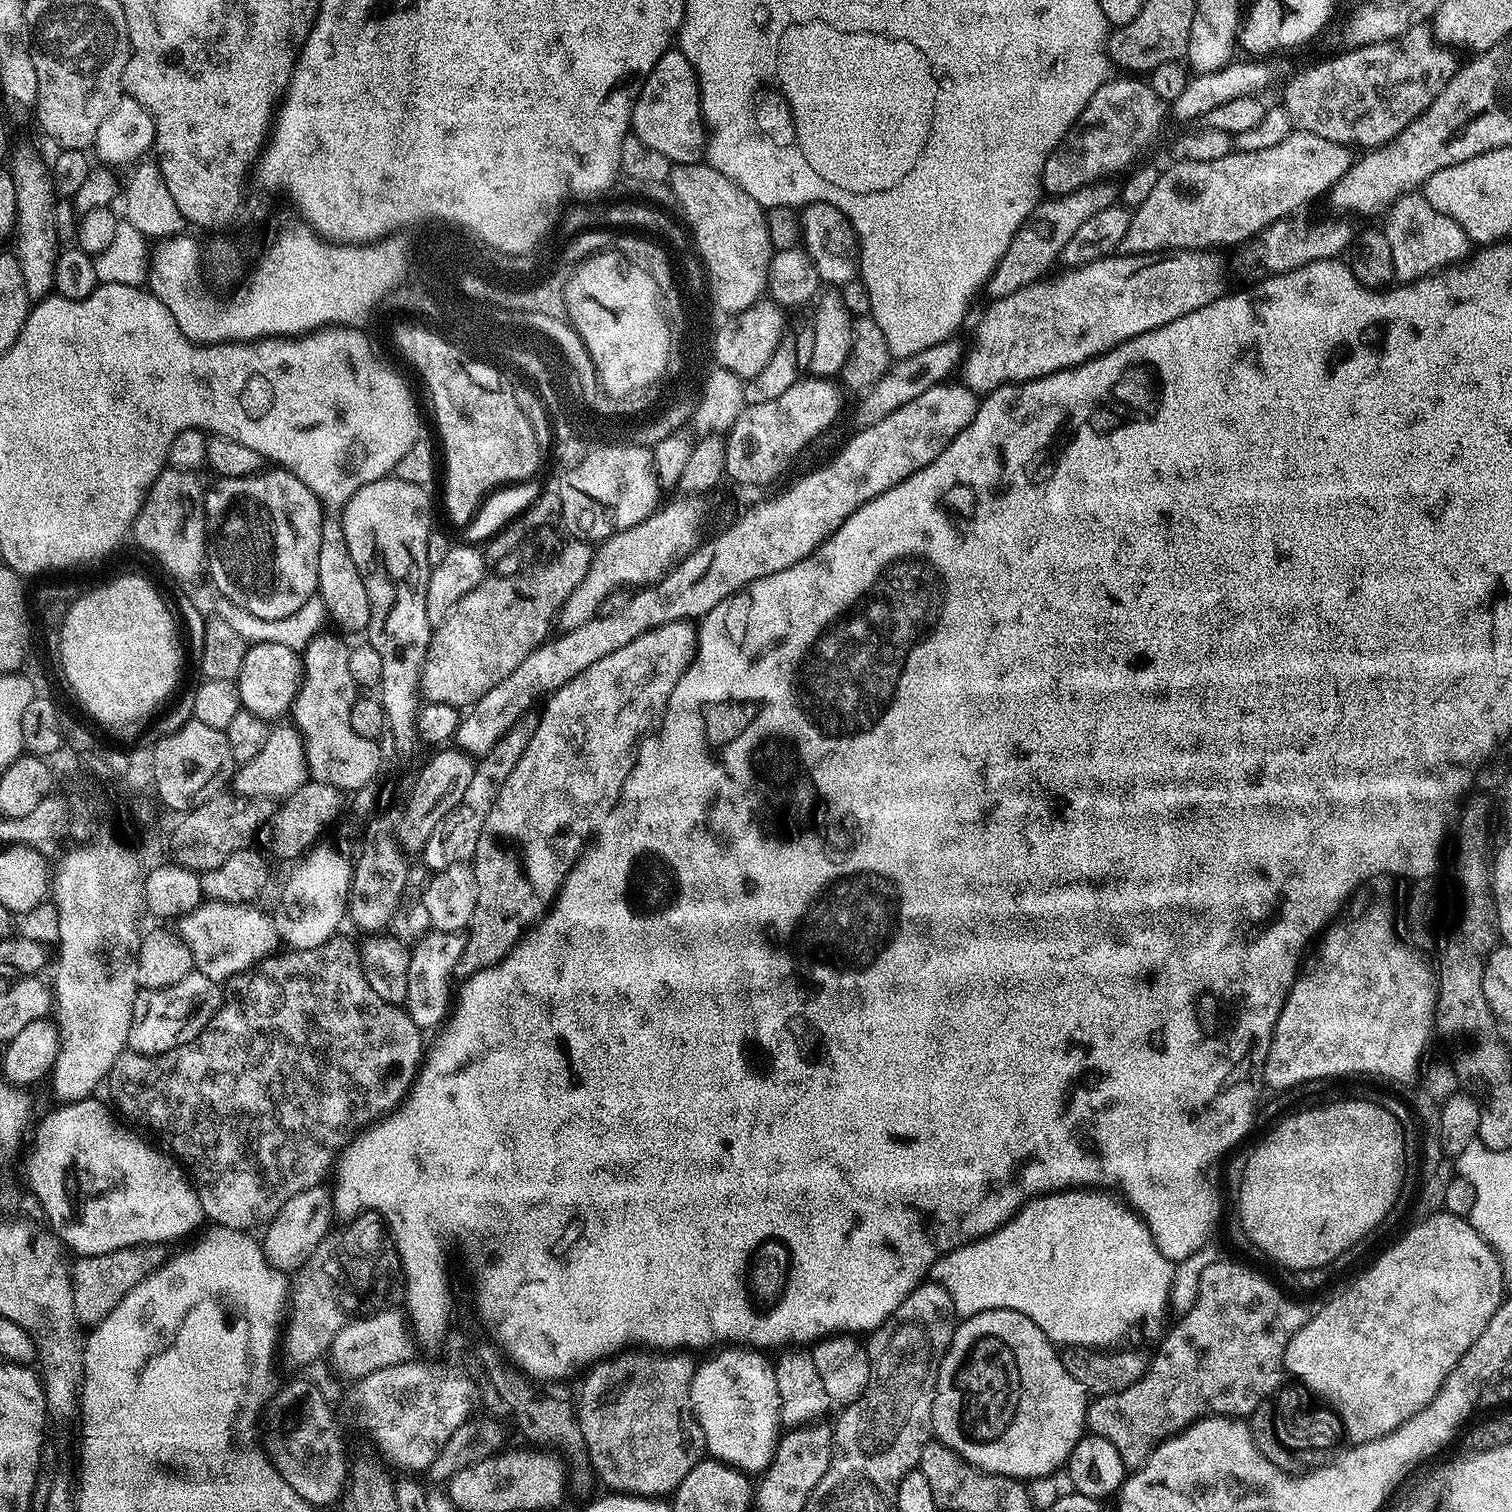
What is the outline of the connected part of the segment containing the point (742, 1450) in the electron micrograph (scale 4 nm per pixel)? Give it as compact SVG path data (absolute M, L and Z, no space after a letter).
M728 1346L716 1350L709 1360L700 1360L696 1365L696 1373L690 1382L690 1402L692 1413L696 1415L698 1426L704 1435L704 1447L709 1457L731 1464L745 1474L763 1473L772 1463L772 1455L776 1452L777 1443L782 1435L780 1419L780 1395L776 1381L776 1369L765 1353L747 1346Z

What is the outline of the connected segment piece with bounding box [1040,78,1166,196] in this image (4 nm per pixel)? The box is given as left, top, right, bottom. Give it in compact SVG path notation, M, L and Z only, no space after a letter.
M1109 78L1102 86L1098 86L1098 90L1094 90L1090 102L1086 102L1082 114L1072 123L1072 128L1062 138L1060 145L1053 150L1050 158L1046 158L1040 183L1048 196L1061 196L1073 192L1089 184L1095 184L1101 178L1112 178L1115 172L1127 173L1141 159L1139 156L1155 142L1156 135L1164 124L1164 112L1166 116L1165 101L1160 100L1158 94L1154 94L1154 90L1143 79L1128 79L1132 80Z

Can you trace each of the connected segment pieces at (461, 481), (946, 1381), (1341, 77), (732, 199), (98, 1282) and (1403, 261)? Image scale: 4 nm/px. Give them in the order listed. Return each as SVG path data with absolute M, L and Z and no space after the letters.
M412 330L404 331L401 336L394 341L395 347L400 348L400 352L409 360L410 363L416 364L416 372L424 379L424 388L428 391L428 396L432 399L432 416L436 419L436 428L440 431L440 444L444 447L444 456L442 452L442 480L444 476L444 508L448 511L448 516L453 520L457 526L463 526L468 523L469 520L475 516L477 510L480 509L481 504L484 503L486 497L509 485L515 484L521 480L531 480L537 475L536 471L540 468L540 456L542 456L542 450L538 446L536 441L536 435L532 428L528 428L524 425L524 416L520 416L516 412L516 407L510 406L510 401L506 394L498 394L498 390L494 386L489 386L487 383L479 384L477 377L473 373L464 369L464 364L458 362L458 356L452 353L451 350L446 350L446 346L440 345L434 338L427 338L425 335L418 335L417 332Z
M1005 1308L986 1310L982 1314L965 1316L957 1323L950 1346L938 1370L938 1382L932 1403L932 1430L935 1439L945 1444L947 1448L954 1449L967 1464L973 1464L981 1472L993 1472L996 1476L1010 1476L1014 1480L1031 1482L1051 1477L1056 1474L1052 1472L1058 1471L1059 1468L1061 1471L1067 1465L1074 1446L1078 1446L1078 1442L1086 1435L1089 1403L1088 1389L1082 1386L1082 1382L1078 1382L1078 1378L1074 1378L1074 1374L1070 1374L1070 1370L1066 1370L1066 1366L1060 1361L1057 1345L1048 1340L1046 1334L1042 1334L1042 1330L1038 1330L1038 1326L1034 1326L1034 1322L1026 1318L1026 1314L1018 1314L1018 1310L1006 1310Z
M1427 23L1417 24L1409 32L1403 32L1395 40L1383 40L1377 44L1361 44L1340 52L1329 60L1320 60L1301 70L1288 80L1284 88L1282 107L1288 112L1293 125L1303 131L1313 132L1322 138L1337 140L1339 144L1352 146L1357 140L1361 149L1371 150L1387 144L1410 122L1414 122L1438 98L1444 82L1455 74L1458 67L1457 53L1441 45Z
M706 162L675 165L666 184L673 195L678 195L684 201L700 244L709 255L709 267L712 268L717 287L715 307L724 314L735 314L755 304L765 295L768 268L774 255L770 230L766 230L766 209L754 202L754 198L750 198L742 186L726 178L726 174L718 174L718 170Z
M145 1244L139 1248L123 1248L110 1254L79 1257L71 1265L72 1289L76 1303L76 1318L84 1326L100 1324L126 1298L132 1288L146 1279L150 1273L159 1270L169 1259L169 1249L163 1244Z
M1413 190L1399 196L1387 209L1386 215L1388 225L1383 225L1382 230L1388 235L1397 281L1415 282L1447 269L1469 255L1470 241L1462 226L1458 226L1454 218L1438 214L1438 210L1434 210L1434 206L1430 206L1419 191Z

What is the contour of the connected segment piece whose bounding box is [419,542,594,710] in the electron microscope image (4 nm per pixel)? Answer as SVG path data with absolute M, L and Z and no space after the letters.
M588 542L568 543L572 544L545 564L509 576L489 575L456 603L441 624L435 625L420 671L419 693L427 703L471 708L486 690L494 690L511 674L526 654L549 639L561 605L586 578L594 551Z

